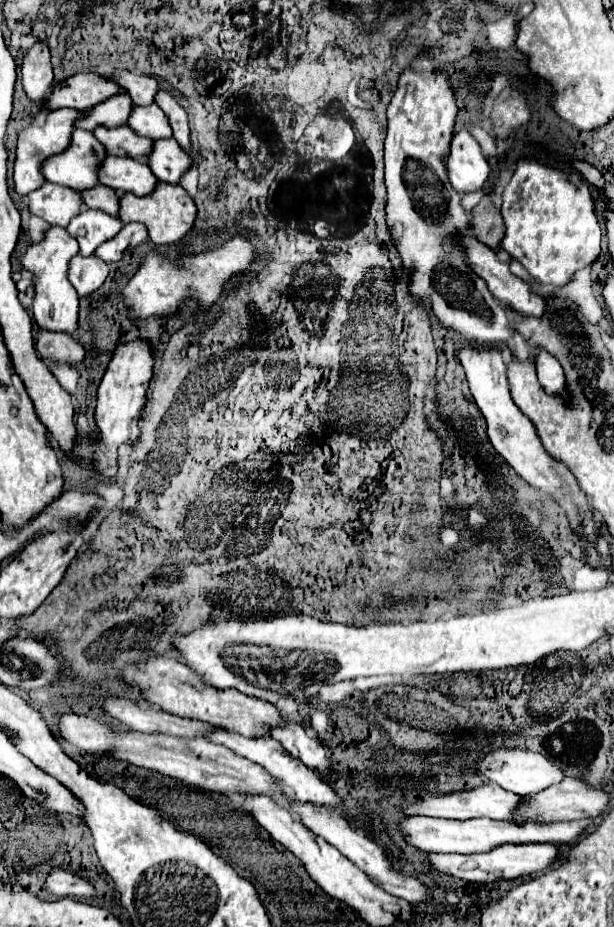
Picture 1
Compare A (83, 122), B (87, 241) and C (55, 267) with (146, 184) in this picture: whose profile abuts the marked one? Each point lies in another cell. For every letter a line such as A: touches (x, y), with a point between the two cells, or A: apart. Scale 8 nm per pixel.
A: apart
B: apart
C: apart

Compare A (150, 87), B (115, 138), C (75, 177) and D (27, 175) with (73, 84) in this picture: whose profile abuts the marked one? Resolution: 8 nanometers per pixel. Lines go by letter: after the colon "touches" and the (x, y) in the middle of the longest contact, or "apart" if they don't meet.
A: touches (114, 82)
B: apart
C: apart
D: touches (68, 108)

